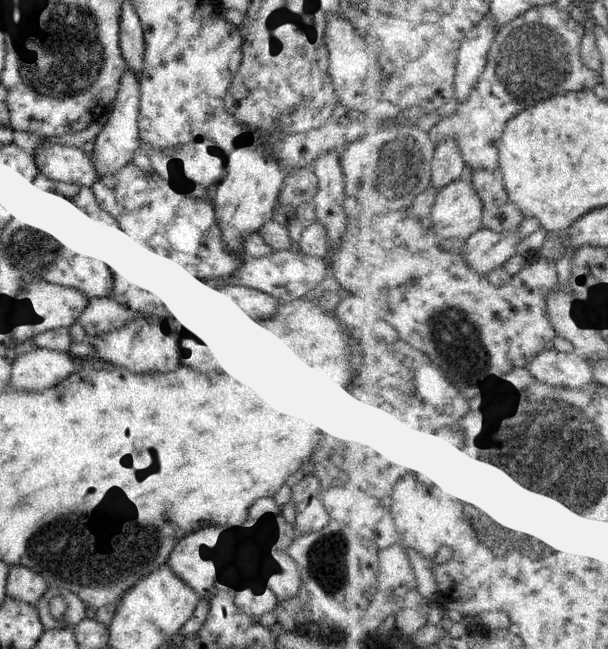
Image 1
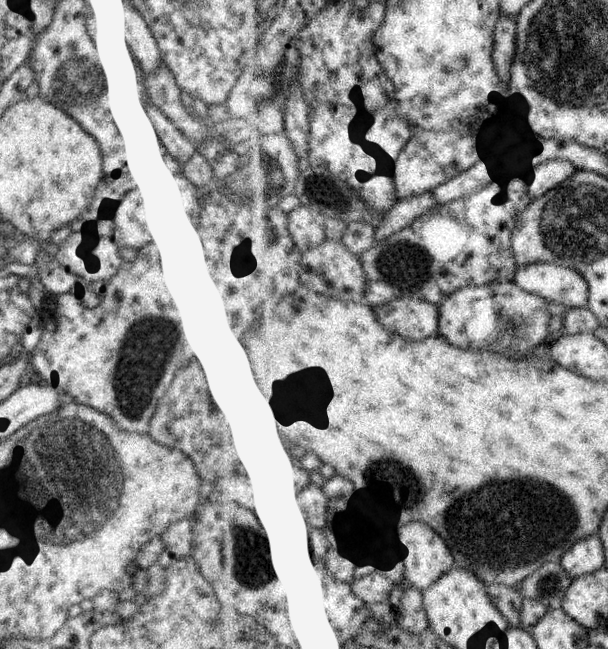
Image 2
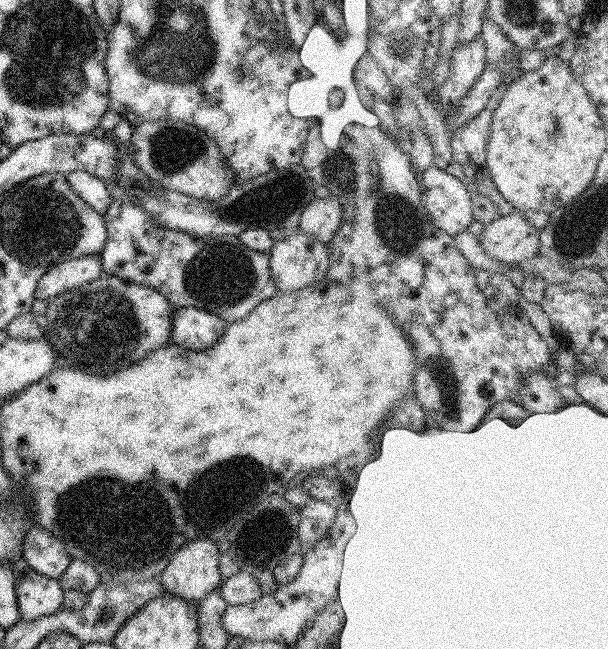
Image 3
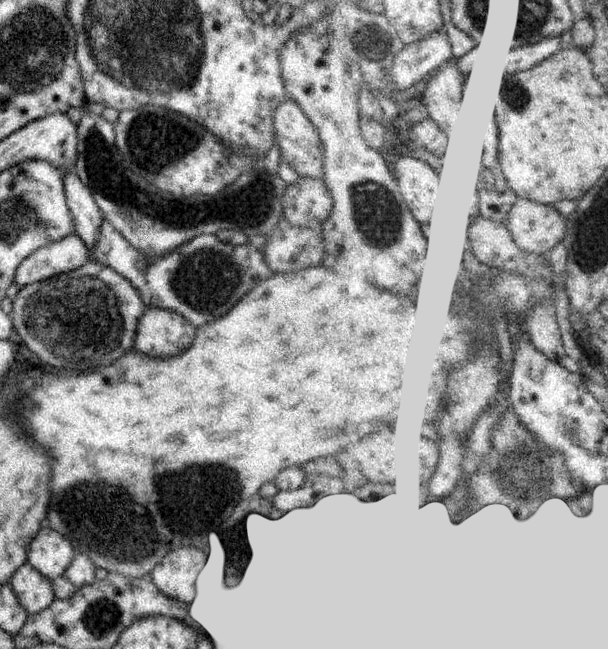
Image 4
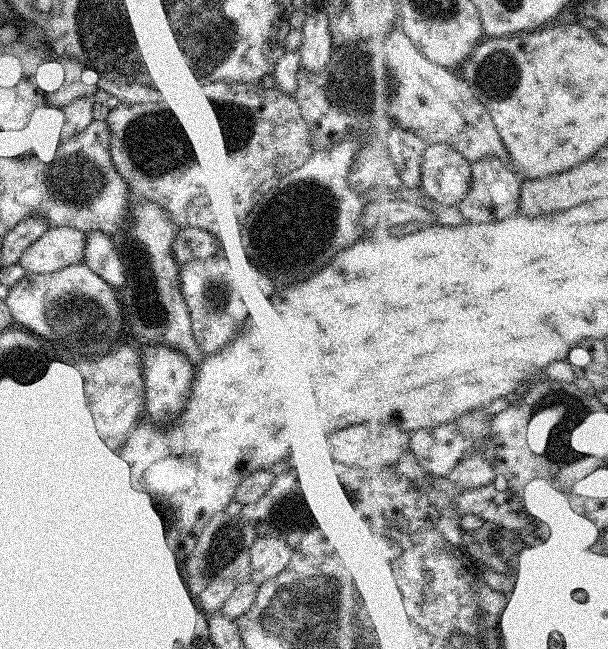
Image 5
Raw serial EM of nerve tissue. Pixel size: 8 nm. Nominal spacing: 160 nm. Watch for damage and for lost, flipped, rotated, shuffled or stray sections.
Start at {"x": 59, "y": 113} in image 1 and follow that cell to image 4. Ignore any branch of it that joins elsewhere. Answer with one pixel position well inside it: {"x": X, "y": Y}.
{"x": 22, "y": 61}

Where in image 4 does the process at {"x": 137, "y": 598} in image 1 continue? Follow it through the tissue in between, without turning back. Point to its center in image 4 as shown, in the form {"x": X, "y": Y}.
{"x": 151, "y": 648}

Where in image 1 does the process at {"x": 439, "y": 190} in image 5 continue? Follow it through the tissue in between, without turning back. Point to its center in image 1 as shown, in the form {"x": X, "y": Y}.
{"x": 457, "y": 213}

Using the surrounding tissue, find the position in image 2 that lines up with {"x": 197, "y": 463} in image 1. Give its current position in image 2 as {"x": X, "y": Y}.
{"x": 416, "y": 432}

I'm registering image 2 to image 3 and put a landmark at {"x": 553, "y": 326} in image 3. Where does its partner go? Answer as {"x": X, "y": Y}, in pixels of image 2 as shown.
{"x": 37, "y": 331}

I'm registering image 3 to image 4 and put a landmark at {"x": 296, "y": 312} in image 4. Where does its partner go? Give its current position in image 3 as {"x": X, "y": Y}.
{"x": 310, "y": 314}

